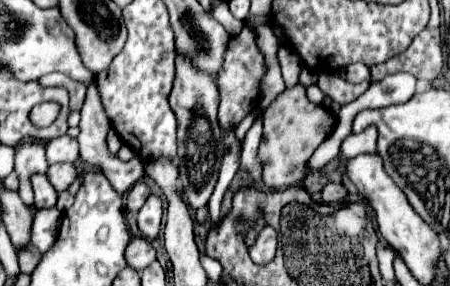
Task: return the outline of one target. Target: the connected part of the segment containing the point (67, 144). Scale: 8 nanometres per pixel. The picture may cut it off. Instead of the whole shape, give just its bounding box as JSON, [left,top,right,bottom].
[46,135,80,165]

